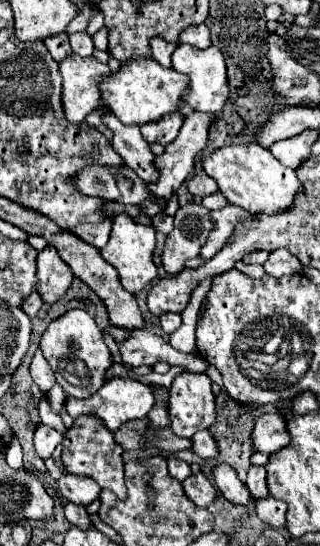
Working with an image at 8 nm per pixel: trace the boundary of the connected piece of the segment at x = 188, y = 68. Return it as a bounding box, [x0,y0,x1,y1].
[172,43,228,113]

